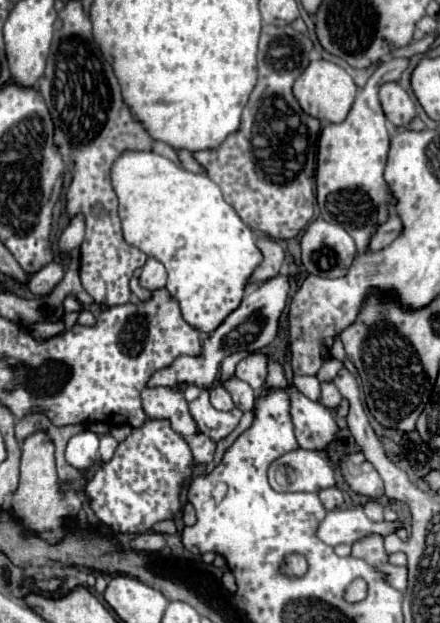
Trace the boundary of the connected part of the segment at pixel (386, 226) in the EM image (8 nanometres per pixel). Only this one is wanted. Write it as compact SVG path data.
M391 211L389 219L377 229L377 233L375 233L375 237L371 239L371 245L369 245L369 247L371 247L373 251L379 251L379 249L387 247L389 243L393 243L393 241L401 235L401 231L403 231L401 219L399 219L399 215L397 215L395 211Z

